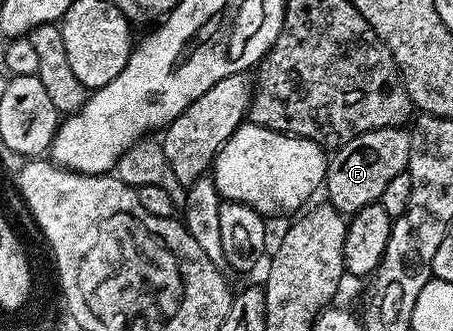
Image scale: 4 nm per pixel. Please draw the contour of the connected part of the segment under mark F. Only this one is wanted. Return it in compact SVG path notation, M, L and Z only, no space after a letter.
M405 126L372 129L368 133L360 133L360 137L352 137L352 141L337 148L329 156L324 184L325 198L331 207L347 217L364 209L364 205L379 202L388 181L406 171L409 152L410 133Z

